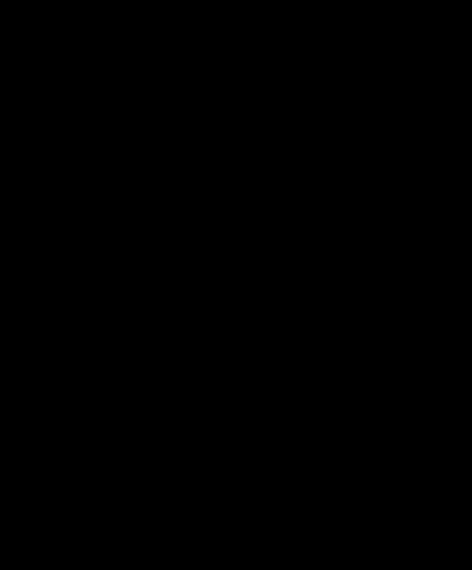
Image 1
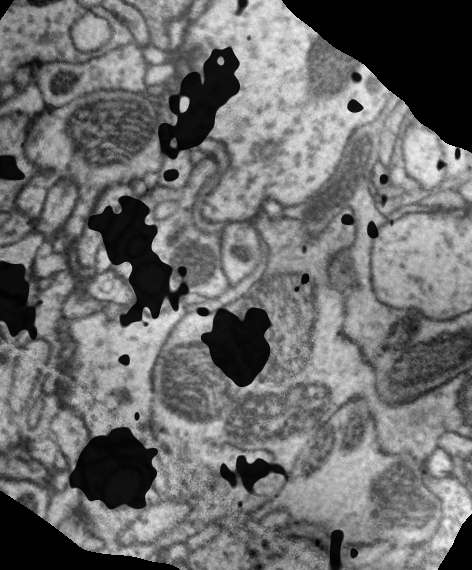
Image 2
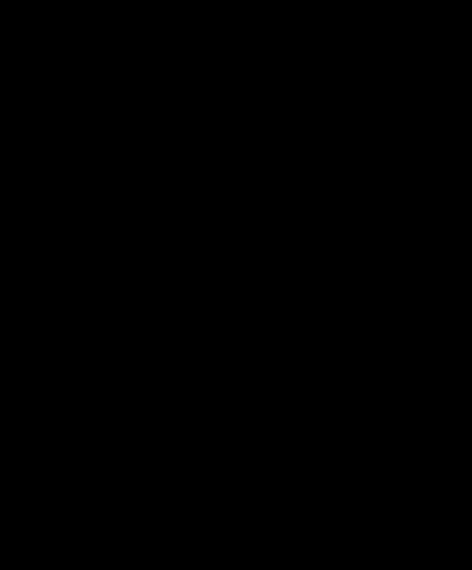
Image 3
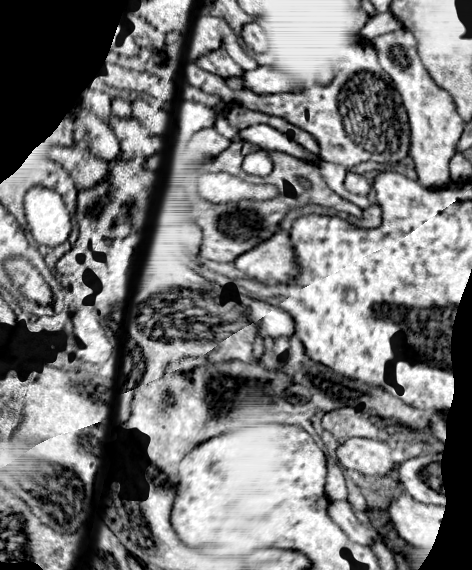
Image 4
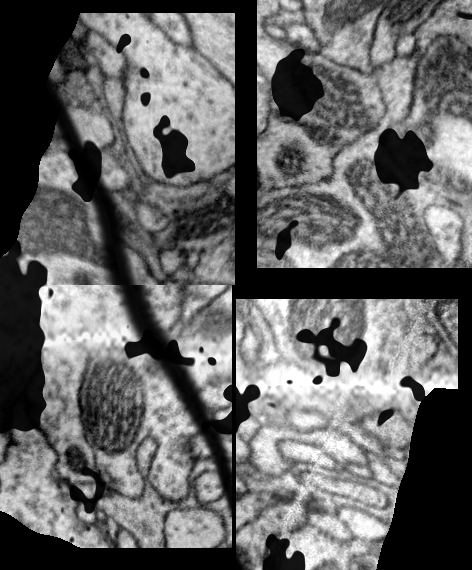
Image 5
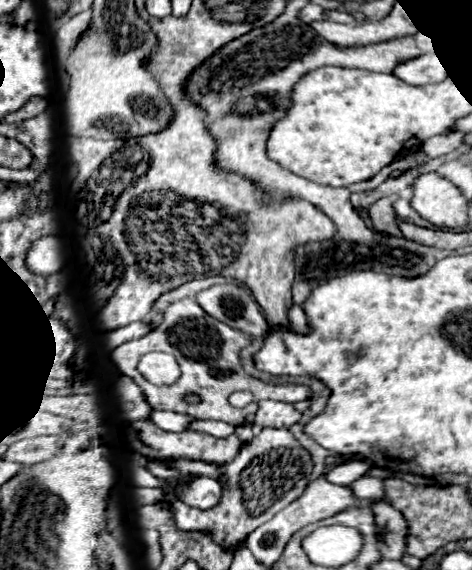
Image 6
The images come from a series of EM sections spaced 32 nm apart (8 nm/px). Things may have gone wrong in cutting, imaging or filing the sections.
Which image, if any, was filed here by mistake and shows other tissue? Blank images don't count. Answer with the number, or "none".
none

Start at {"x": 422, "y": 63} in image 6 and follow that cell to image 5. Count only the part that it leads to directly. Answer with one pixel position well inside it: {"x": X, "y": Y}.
{"x": 168, "y": 18}

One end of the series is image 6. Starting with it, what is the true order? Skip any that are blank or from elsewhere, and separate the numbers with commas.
6, 2, 4, 5

